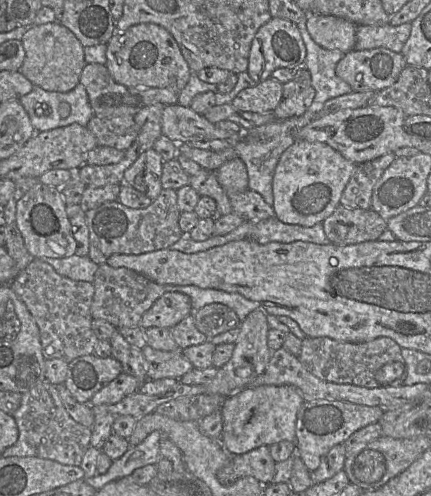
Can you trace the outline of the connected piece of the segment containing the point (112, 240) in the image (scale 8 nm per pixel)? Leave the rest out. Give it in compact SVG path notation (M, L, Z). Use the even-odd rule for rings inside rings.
M163 189L145 209L132 209L118 200L105 202L86 211L90 242L88 257L97 265L101 265L113 254L138 255L167 249L183 235L179 225L180 214L177 190L174 189Z

